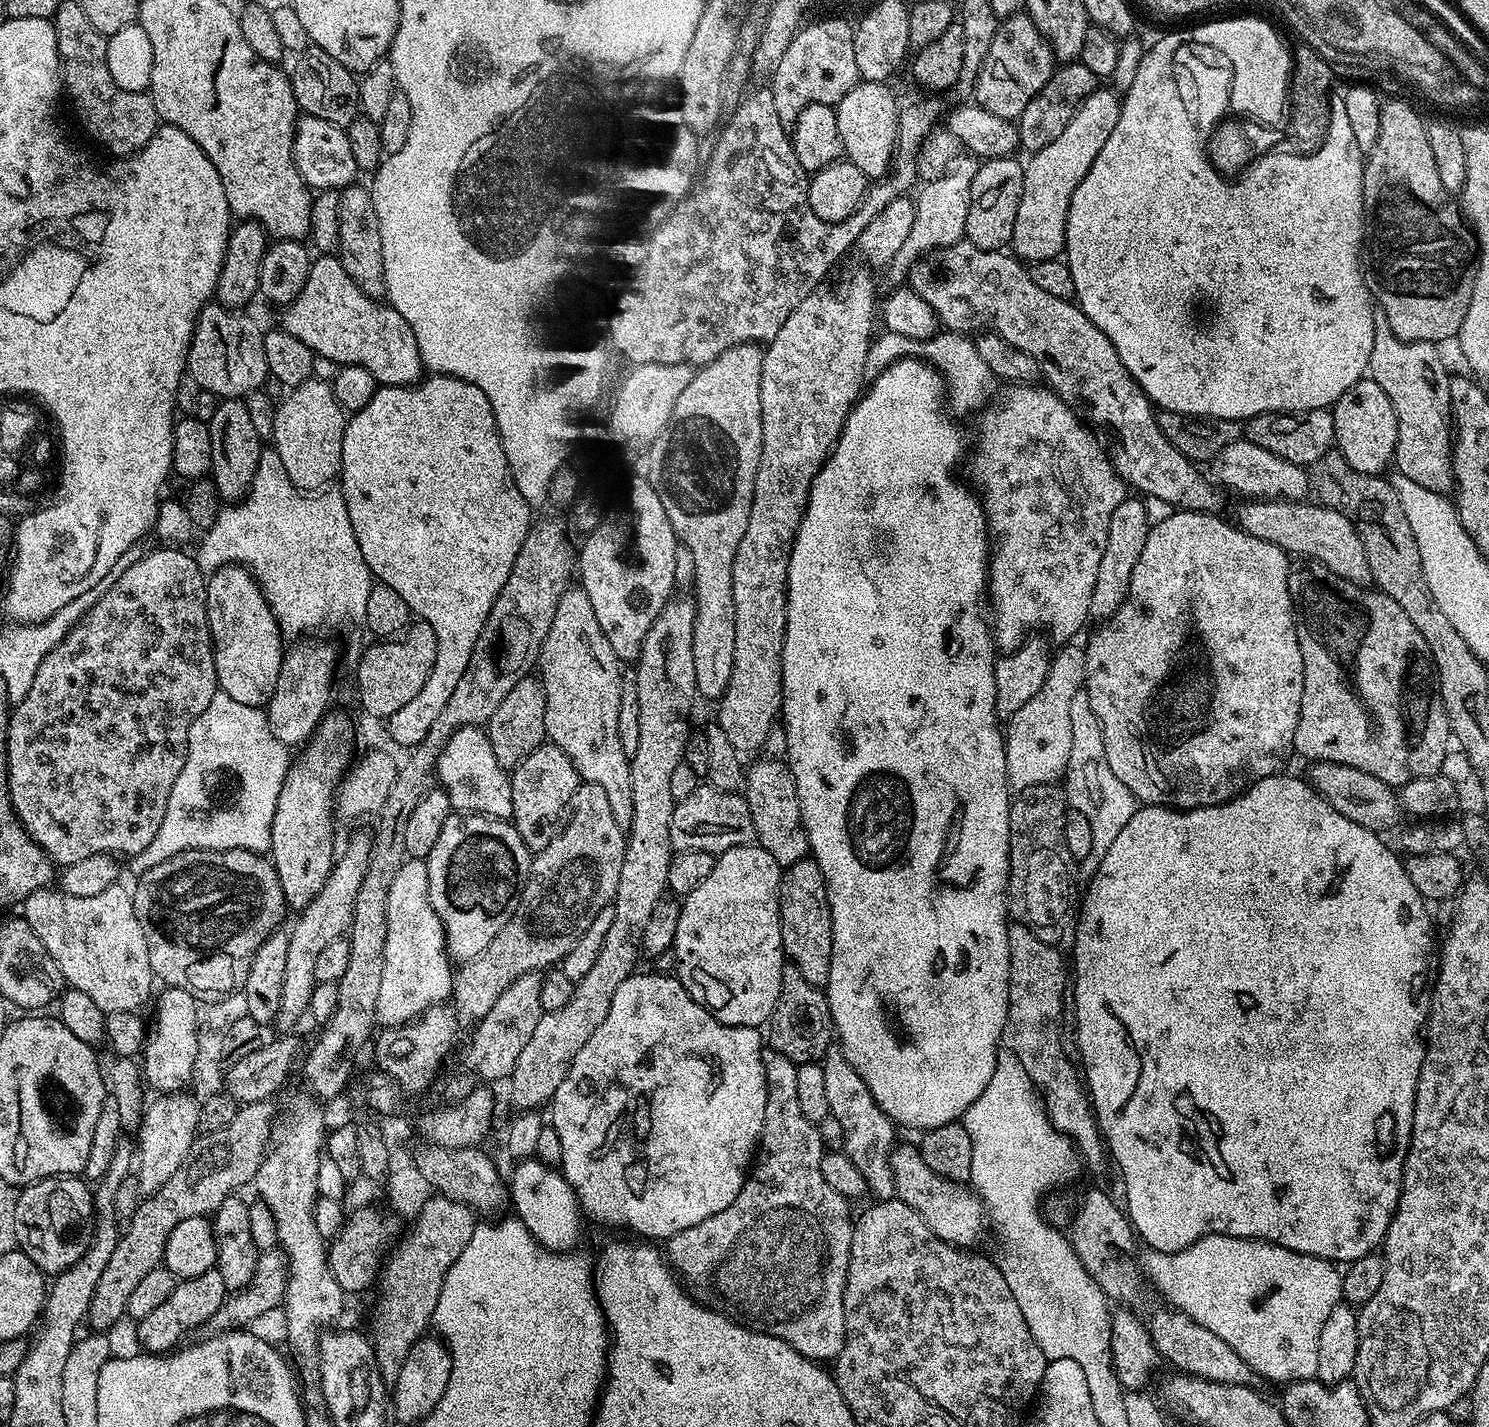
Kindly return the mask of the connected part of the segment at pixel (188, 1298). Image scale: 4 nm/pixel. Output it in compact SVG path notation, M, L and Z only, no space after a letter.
M215 1267L206 1270L206 1274L198 1274L198 1278L181 1280L174 1286L170 1298L162 1302L162 1306L156 1307L151 1314L146 1314L146 1318L142 1318L135 1325L135 1339L145 1353L167 1354L181 1343L179 1340L183 1336L199 1330L206 1322L206 1318L211 1318L229 1295L226 1282L222 1282L222 1274Z

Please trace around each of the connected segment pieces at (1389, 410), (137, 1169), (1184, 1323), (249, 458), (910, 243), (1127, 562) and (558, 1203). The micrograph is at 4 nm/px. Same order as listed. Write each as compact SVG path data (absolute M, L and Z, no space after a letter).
M1362 378L1342 398L1338 398L1331 409L1336 431L1335 447L1346 458L1346 462L1354 470L1371 476L1383 473L1384 467L1393 463L1398 442L1398 418L1394 414L1394 406L1390 406L1390 398L1378 382L1371 378Z
M160 1094L145 1107L134 1136L134 1175L144 1196L154 1195L182 1166L198 1135L201 1101L188 1094Z
M1171 1306L1156 1308L1149 1316L1146 1316L1148 1336L1156 1348L1156 1355L1161 1361L1169 1360L1177 1373L1186 1376L1197 1376L1210 1382L1219 1384L1246 1384L1251 1385L1254 1373L1218 1334L1206 1330L1206 1326L1198 1326L1194 1318Z
M221 399L207 426L210 430L210 454L212 455L210 479L216 487L219 499L224 502L241 501L251 486L262 449L262 438L254 422L250 422L250 410L246 410L243 399Z
M962 154L952 163L942 178L934 178L923 185L917 196L914 196L914 224L910 226L910 234L902 250L892 259L890 271L896 282L903 281L906 273L921 256L934 248L945 248L965 239L966 213L970 211L970 186L974 182L974 174L978 174L981 161L971 154Z
M1126 498L1114 510L1110 518L1110 530L1106 533L1106 551L1102 554L1102 562L1098 566L1098 578L1094 581L1094 594L1090 598L1090 613L1103 622L1122 606L1130 590L1130 574L1134 574L1134 565L1138 563L1138 554L1142 554L1142 546L1146 546L1148 529L1146 506L1144 500Z
M535 1158L519 1161L515 1167L516 1169L514 1169L512 1172L512 1180L510 1176L510 1204L513 1209L516 1207L515 1215L522 1223L524 1223L526 1230L542 1245L543 1248L548 1248L551 1252L567 1252L575 1249L577 1245L579 1245L576 1243L578 1243L580 1240L580 1216L582 1217L582 1209L580 1206L580 1201L576 1199L576 1191L573 1190L568 1184L568 1180L564 1176L563 1171L557 1170L551 1164L543 1164L540 1160Z

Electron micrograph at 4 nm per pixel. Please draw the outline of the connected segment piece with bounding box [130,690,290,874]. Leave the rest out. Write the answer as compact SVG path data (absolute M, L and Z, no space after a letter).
M216 691L214 698L210 698L210 706L206 706L206 710L202 710L190 726L186 766L182 766L182 774L178 774L174 790L170 790L166 818L162 818L162 826L158 826L158 834L154 834L150 846L131 857L133 873L150 870L158 866L158 862L166 862L166 858L191 848L209 848L219 852L237 848L267 853L272 846L272 823L278 794L290 767L288 752L289 745L278 742L278 738L270 734L270 722L264 708L245 706L243 702L230 698L230 694Z

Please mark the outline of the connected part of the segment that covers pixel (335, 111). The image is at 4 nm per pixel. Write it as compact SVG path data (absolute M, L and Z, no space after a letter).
M309 46L295 57L296 65L290 68L290 79L296 107L303 115L322 118L334 126L347 129L348 125L361 115L360 86L357 77L349 72L342 62L330 58L326 50Z

